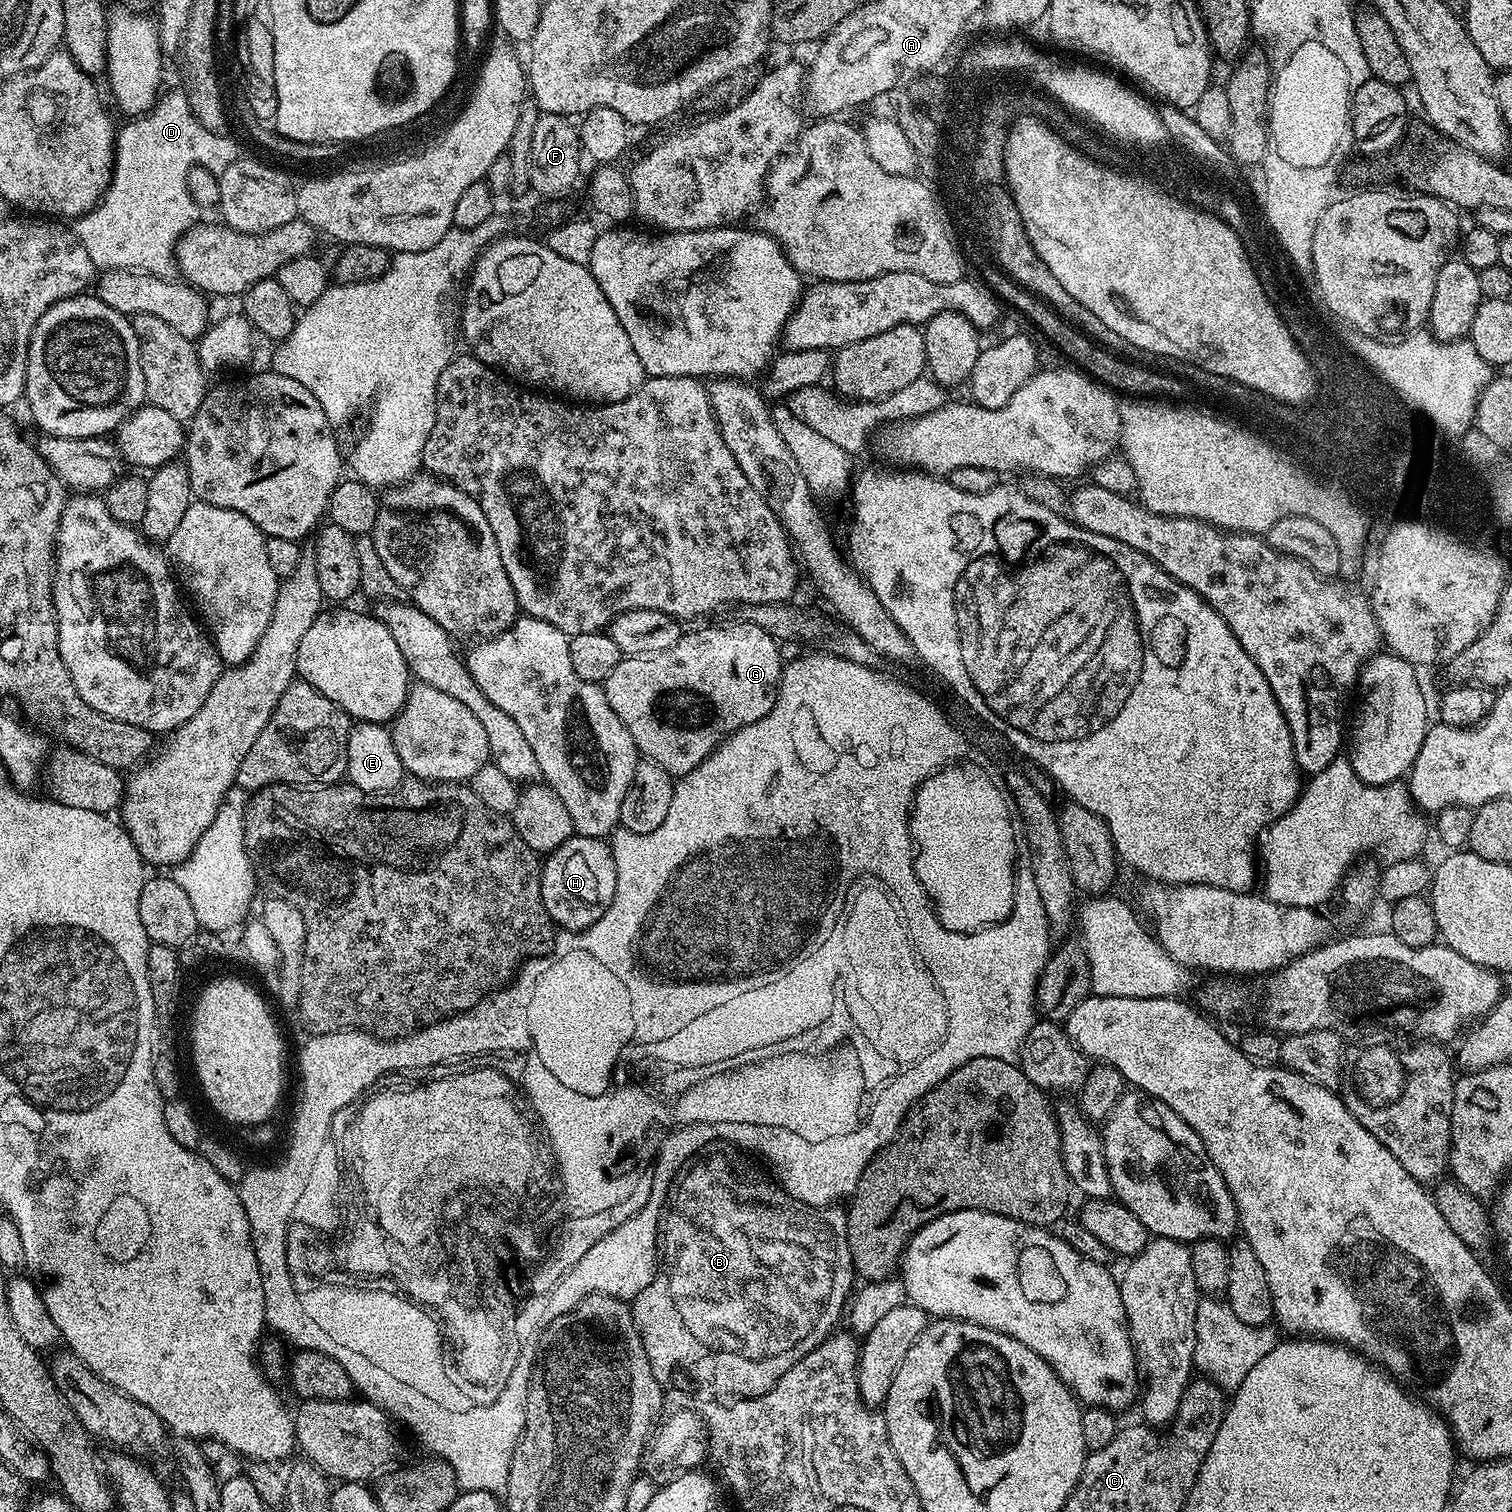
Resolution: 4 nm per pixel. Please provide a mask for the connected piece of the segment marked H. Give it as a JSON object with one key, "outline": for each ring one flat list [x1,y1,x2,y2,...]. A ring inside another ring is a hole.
{"outline":[[573,836,558,848,549,853,540,871,540,885,542,886,542,900,546,912,550,914,553,925,568,932,581,932,605,913,613,901,614,890,617,889,617,867,611,847,599,837]]}

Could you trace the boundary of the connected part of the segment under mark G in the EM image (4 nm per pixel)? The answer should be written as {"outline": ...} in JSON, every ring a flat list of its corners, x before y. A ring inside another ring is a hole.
{"outline":[[747,622,735,623,725,628,685,631,670,650,662,650,657,656,621,658,610,678,604,680,602,687,606,702,610,702,610,710,618,714,622,726,630,730,637,753,643,759,662,766,673,778,693,772,726,737,742,730,742,726,750,726,750,722,766,718,780,693,781,645,758,626]]}

